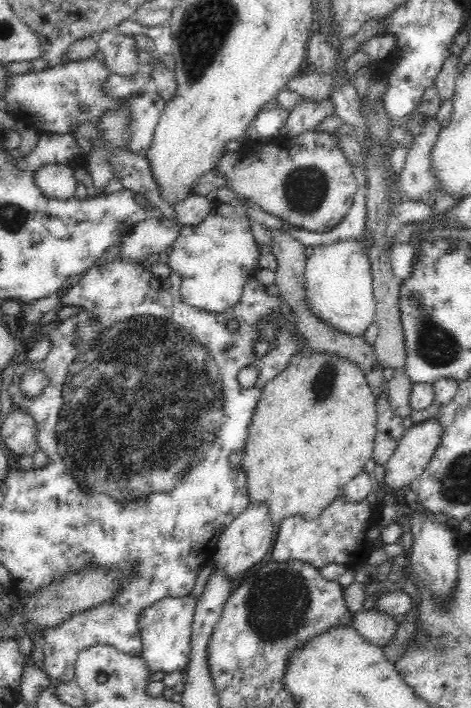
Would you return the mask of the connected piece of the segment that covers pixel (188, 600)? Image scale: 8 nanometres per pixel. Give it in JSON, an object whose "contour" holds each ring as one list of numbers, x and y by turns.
{"contour":[[165,596,138,614,138,629,142,641,140,657,144,659,150,674,155,677,176,671,186,671,191,651,192,622,195,614,196,597]]}

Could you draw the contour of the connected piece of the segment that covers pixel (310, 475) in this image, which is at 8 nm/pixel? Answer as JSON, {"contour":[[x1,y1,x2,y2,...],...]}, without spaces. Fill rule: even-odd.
{"contour":[[314,351,311,355,298,356,278,376,266,383,263,388,260,401,256,405,252,423,248,430,246,447,242,453,244,460,242,470,248,478,248,502,268,503,268,513,274,528,278,529,279,522,287,516,302,515,306,519,315,519,337,496,344,493,345,486,352,478,364,472,365,464,373,458,377,422,377,398,368,387,368,381,362,373,362,369,352,363,350,359,334,353,318,353]]}

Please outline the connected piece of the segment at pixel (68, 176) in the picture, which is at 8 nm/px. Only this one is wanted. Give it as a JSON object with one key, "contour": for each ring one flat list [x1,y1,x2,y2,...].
{"contour":[[74,162,42,165,33,174,33,183,48,199,74,199,77,184,74,177,75,166]]}

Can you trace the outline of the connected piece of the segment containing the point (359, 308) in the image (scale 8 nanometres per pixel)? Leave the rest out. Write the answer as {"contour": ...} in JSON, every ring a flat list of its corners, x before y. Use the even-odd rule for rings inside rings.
{"contour":[[363,237,307,247,304,290,308,309,326,325,352,337,363,337,375,320,375,298,368,249]]}

